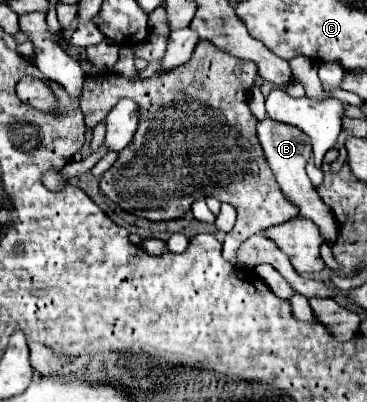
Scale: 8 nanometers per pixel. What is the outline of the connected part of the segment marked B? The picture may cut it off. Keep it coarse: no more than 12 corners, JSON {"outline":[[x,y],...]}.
{"outline":[[258,121],[260,147],[280,191],[336,241],[338,223],[306,175],[310,137]]}

